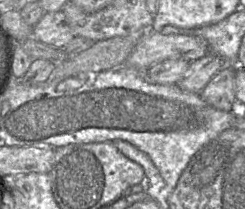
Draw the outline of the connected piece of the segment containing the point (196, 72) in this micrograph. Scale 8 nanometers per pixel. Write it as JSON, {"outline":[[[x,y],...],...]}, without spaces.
{"outline":[[[207,54],[203,58],[190,62],[186,74],[176,84],[184,91],[200,94],[225,65],[227,63],[221,57]]]}

